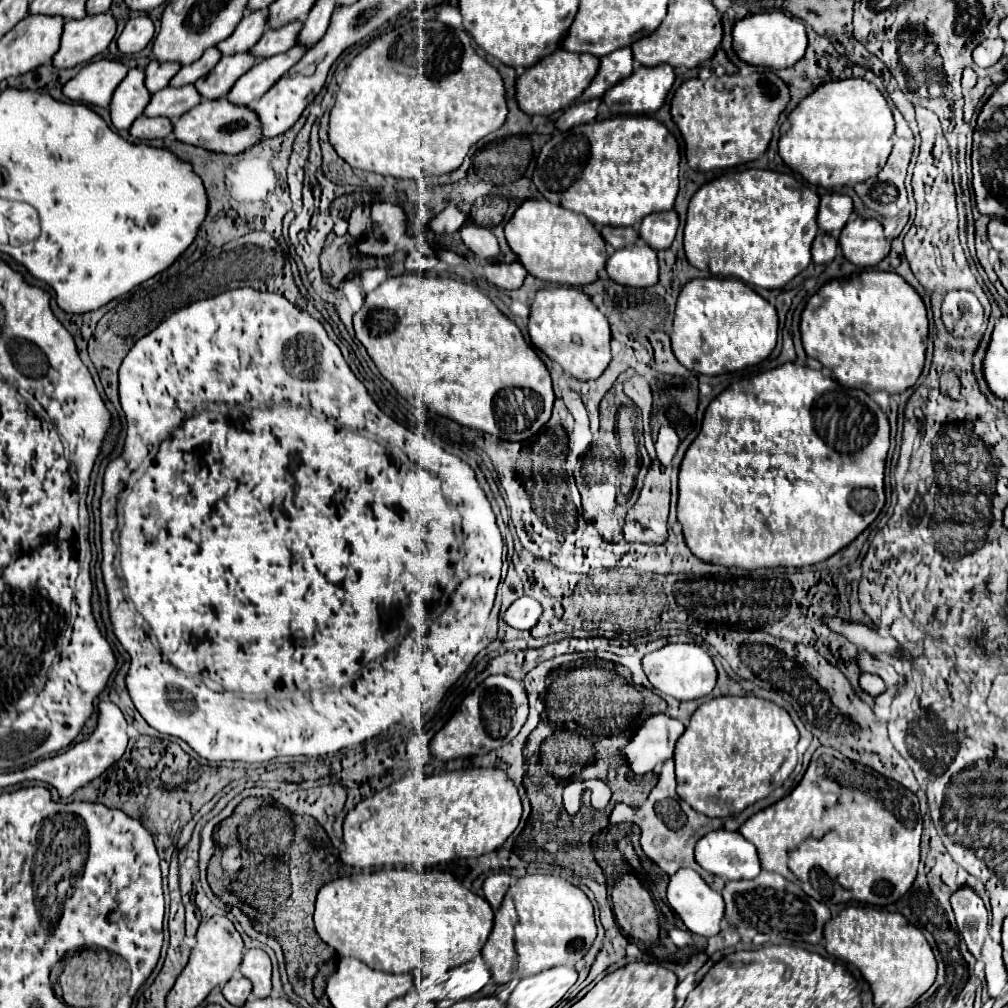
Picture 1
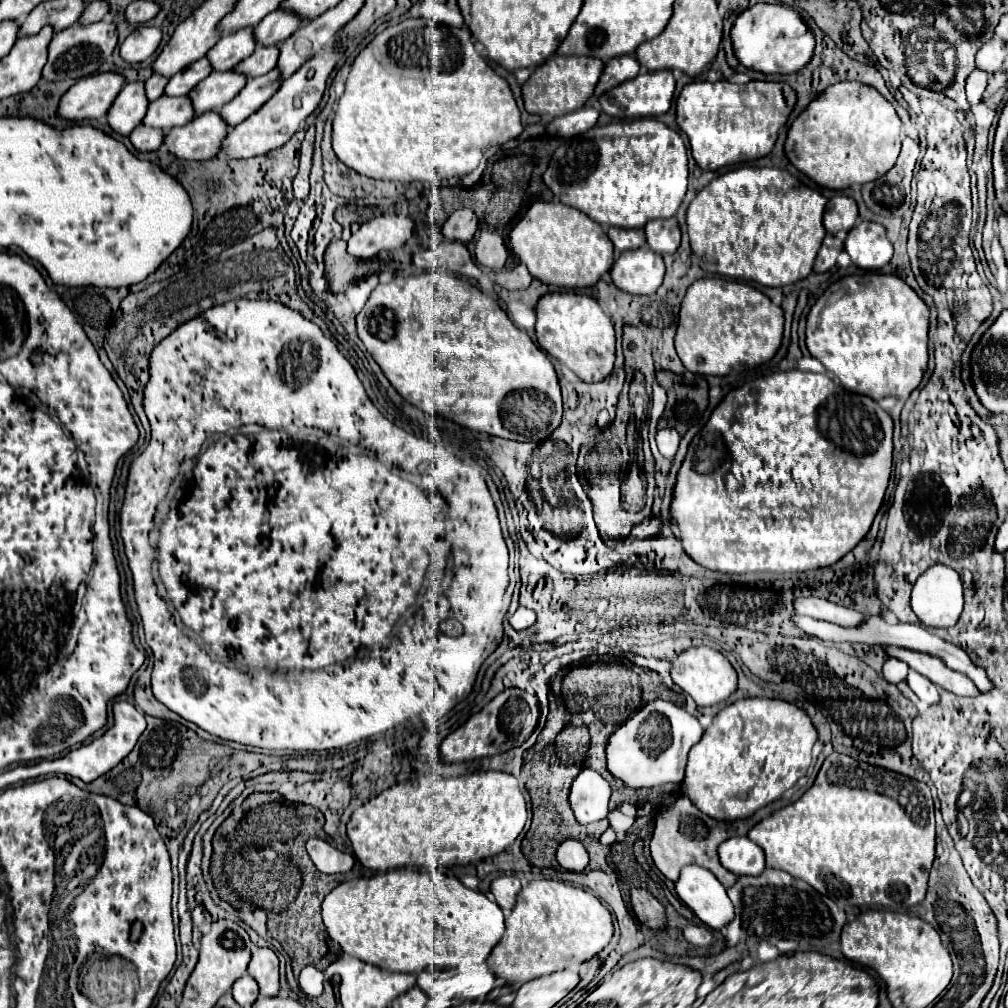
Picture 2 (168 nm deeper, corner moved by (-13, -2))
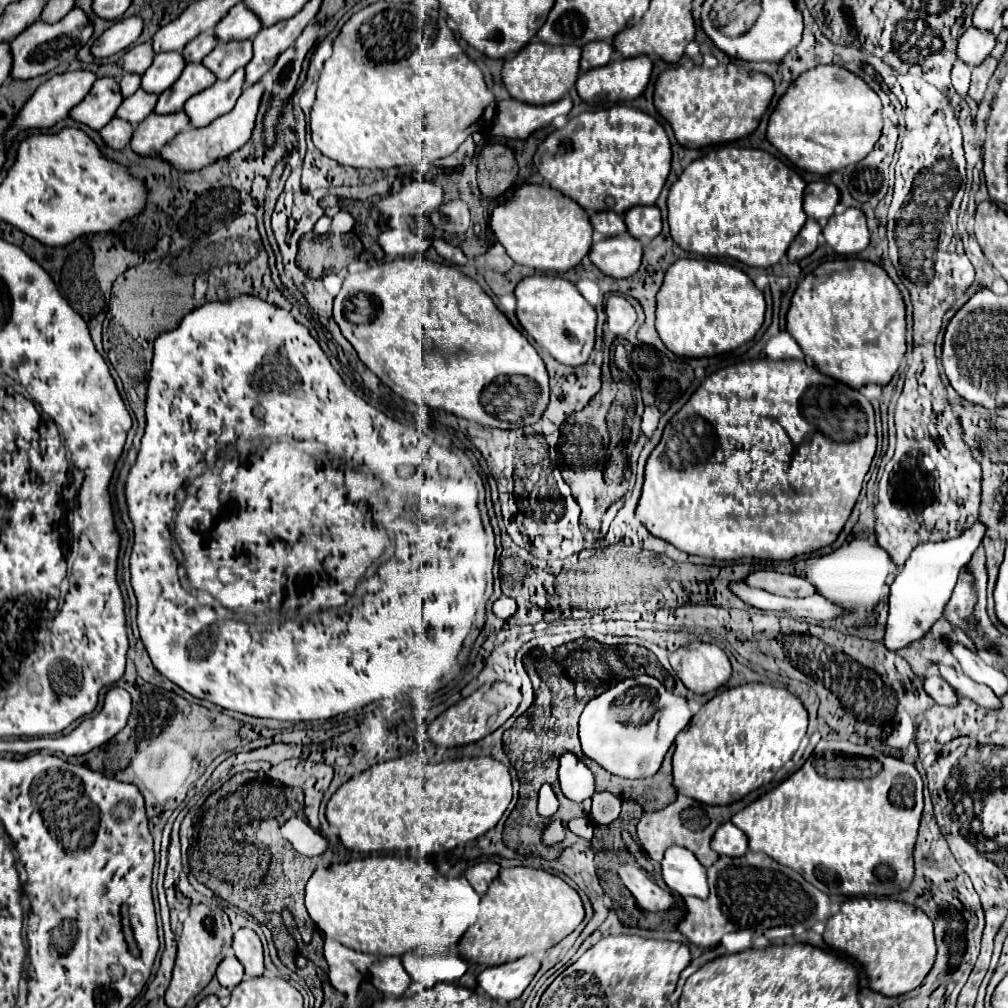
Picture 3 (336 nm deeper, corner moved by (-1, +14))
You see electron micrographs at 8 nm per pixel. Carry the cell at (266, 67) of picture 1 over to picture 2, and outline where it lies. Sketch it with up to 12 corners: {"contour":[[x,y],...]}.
{"contour":[[277,70],[247,80],[219,110],[229,128],[257,112],[281,86]]}

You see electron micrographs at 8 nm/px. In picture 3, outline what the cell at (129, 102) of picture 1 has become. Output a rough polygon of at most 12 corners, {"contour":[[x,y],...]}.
{"contour":[[99,78],[71,118],[101,130],[121,106],[117,78]]}

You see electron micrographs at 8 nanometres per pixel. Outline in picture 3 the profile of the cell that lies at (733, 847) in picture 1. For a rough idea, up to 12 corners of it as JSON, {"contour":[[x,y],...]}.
{"contour":[[727,822],[713,834],[721,856],[743,856],[747,836]]}

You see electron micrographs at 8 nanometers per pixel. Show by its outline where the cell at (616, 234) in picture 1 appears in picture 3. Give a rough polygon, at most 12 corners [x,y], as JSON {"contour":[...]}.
{"contour":[[595,212],[591,224],[603,236],[627,232],[623,216]]}

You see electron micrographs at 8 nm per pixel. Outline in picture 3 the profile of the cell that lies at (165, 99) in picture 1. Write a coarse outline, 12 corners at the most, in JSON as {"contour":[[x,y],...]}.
{"contour":[[139,88],[117,116],[133,126],[153,112],[157,98]]}

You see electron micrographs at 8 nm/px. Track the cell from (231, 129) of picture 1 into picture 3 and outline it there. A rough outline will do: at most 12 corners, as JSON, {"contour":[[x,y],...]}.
{"contour":[[185,110],[151,114],[135,128],[131,148],[157,156],[187,126]]}

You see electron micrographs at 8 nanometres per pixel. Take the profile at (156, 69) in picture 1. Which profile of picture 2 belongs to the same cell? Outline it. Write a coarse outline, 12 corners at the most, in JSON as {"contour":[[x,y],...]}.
{"contour":[[151,76],[145,82],[147,100],[153,102],[163,96],[169,78]]}

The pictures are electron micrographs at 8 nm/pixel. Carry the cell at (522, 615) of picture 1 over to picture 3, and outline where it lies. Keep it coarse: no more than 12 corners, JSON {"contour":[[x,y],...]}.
{"contour":[[509,596],[493,602],[499,618],[509,618],[517,610],[517,602]]}

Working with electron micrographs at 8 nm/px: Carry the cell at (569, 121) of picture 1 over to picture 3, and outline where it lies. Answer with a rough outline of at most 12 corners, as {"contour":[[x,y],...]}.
{"contour":[[571,96],[543,106],[515,98],[497,104],[491,132],[525,140],[567,116]]}

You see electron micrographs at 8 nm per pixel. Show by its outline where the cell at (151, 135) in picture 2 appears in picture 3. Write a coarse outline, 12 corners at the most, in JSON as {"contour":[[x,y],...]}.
{"contour":[[113,118],[103,130],[103,140],[123,150],[129,146],[133,126]]}

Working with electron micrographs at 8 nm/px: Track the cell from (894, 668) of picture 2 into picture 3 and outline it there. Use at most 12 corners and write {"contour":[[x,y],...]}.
{"contour":[[985,524],[919,544],[889,594],[897,652],[943,616]]}

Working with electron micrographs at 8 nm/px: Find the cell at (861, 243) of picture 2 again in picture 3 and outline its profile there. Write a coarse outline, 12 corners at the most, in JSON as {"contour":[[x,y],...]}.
{"contour":[[859,208],[829,218],[827,244],[843,256],[869,246],[871,232]]}

